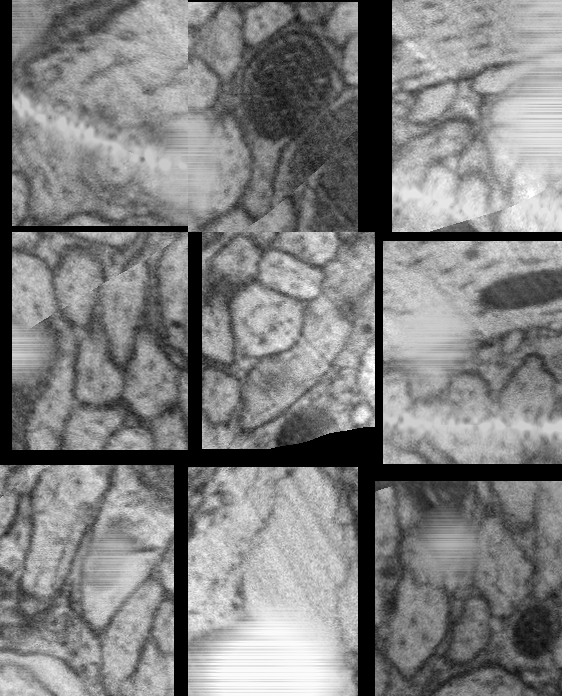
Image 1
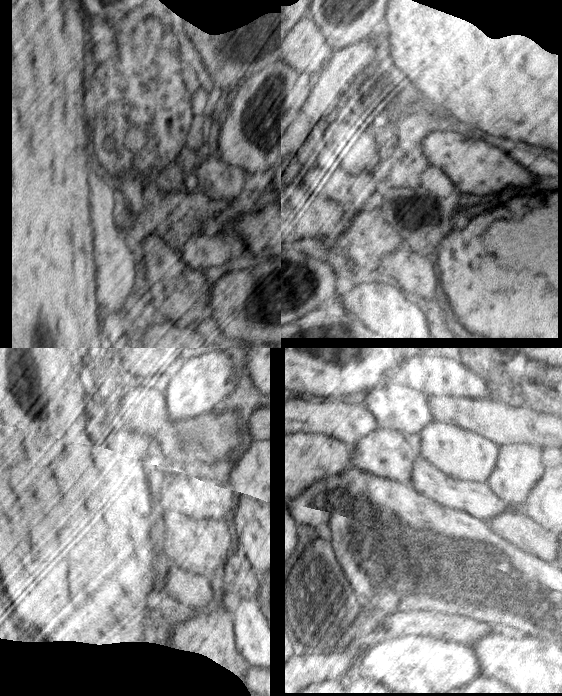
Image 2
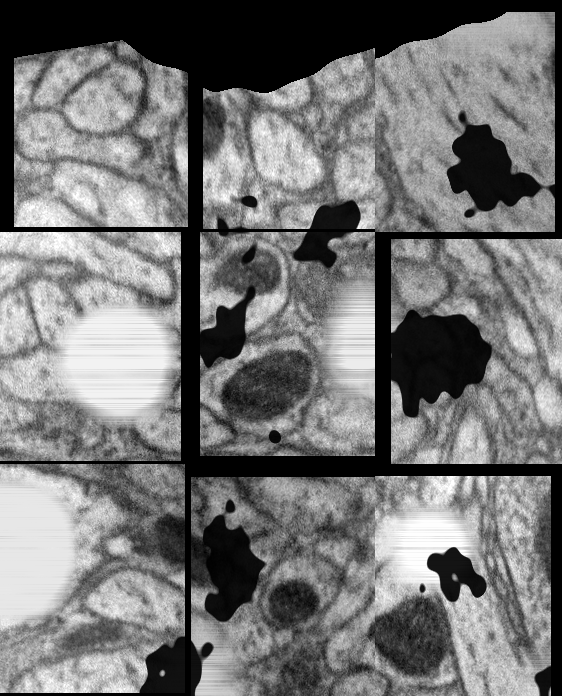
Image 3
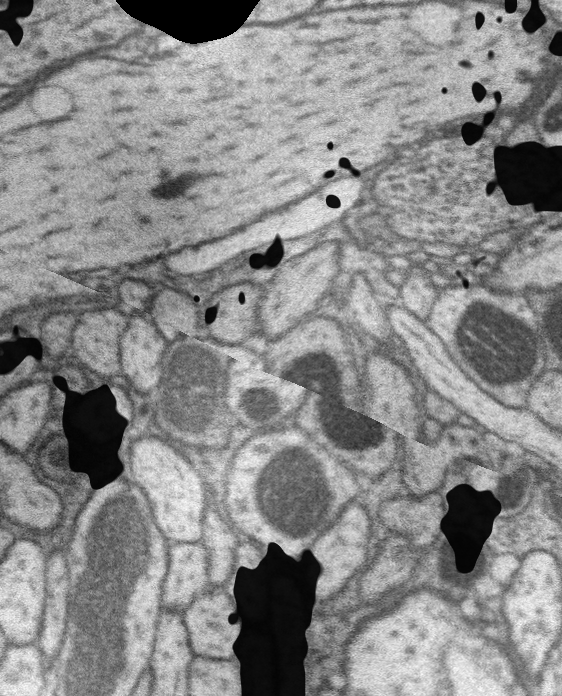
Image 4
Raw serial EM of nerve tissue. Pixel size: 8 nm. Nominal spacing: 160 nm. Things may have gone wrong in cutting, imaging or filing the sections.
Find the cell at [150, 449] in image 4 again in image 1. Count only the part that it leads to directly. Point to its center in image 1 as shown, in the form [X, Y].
[22, 288]

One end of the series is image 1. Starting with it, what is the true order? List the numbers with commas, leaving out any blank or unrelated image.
1, 2, 4, 3

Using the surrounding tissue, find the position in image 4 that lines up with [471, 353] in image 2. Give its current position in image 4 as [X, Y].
[349, 630]

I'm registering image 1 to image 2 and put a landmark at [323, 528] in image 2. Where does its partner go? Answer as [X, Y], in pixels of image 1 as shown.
[324, 83]

